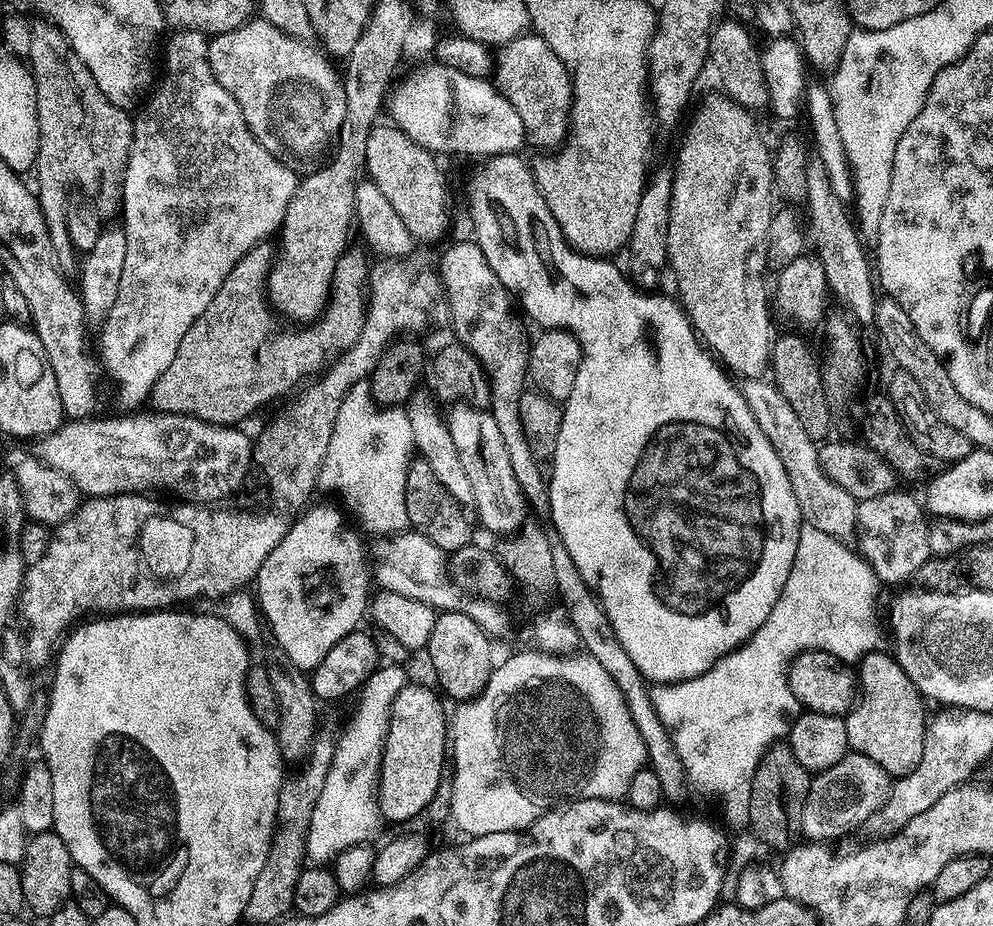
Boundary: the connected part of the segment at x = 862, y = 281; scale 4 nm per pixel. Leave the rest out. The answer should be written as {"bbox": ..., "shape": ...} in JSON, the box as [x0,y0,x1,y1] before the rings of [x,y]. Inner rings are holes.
{"bbox":[806,158,878,322],"shape":[[[817,158],[809,159],[806,170],[806,190],[808,199],[808,220],[806,216],[806,236],[816,249],[814,255],[822,262],[826,282],[834,296],[846,304],[860,319],[872,322],[876,316],[878,296],[872,293],[874,288],[874,268],[870,256],[864,253],[860,245],[861,233],[854,223],[850,212],[847,212],[845,201],[840,200],[830,184],[830,177]]]}

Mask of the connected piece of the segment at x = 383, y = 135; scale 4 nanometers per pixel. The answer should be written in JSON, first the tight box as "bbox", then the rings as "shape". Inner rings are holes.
{"bbox":[365,123,450,243],"shape":[[[377,123],[367,135],[365,171],[419,243],[442,237],[450,222],[446,180],[436,160],[433,153],[418,146],[393,124]]]}

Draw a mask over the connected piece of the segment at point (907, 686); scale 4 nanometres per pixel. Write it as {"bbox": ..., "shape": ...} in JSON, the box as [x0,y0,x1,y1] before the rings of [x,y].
{"bbox":[843,652,928,778],"shape":[[[871,652],[859,660],[858,699],[843,721],[849,749],[870,758],[870,762],[878,762],[890,778],[899,778],[910,774],[922,759],[922,742],[928,729],[924,716],[926,700],[895,655],[886,653]]]}

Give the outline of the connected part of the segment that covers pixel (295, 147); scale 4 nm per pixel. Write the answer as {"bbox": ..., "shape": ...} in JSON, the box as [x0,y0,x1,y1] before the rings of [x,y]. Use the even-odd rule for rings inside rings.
{"bbox":[208,18,346,174],"shape":[[[263,18],[249,19],[247,24],[208,41],[210,70],[238,102],[254,138],[297,174],[339,141],[346,118],[341,73],[319,47],[311,48],[308,43],[307,39],[288,36]]]}

